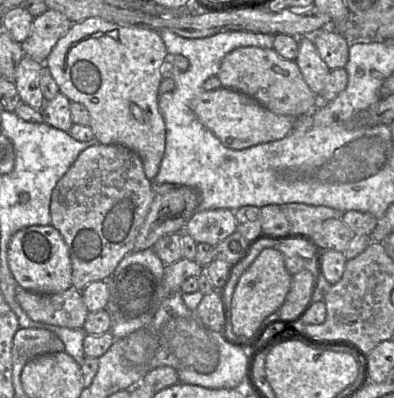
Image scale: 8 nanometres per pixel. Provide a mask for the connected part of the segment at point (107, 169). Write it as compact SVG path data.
M96 144L82 151L68 171L55 185L50 202L51 225L62 235L70 254L72 268L72 286L82 291L89 283L108 279L119 262L132 252L138 232L148 214L150 205L154 199L154 182L148 179L144 173L141 158L130 149L121 145Z

